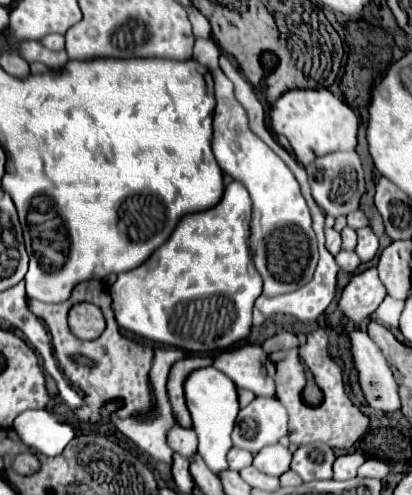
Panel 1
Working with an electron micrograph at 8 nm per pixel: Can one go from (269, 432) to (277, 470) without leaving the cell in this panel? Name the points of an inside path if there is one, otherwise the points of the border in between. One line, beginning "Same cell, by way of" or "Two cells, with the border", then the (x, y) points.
Two cells, with the border (254, 455), (258, 454), (259, 450), (262, 450), (264, 447), (270, 446), (271, 444), (277, 444), (282, 437), (287, 435)

